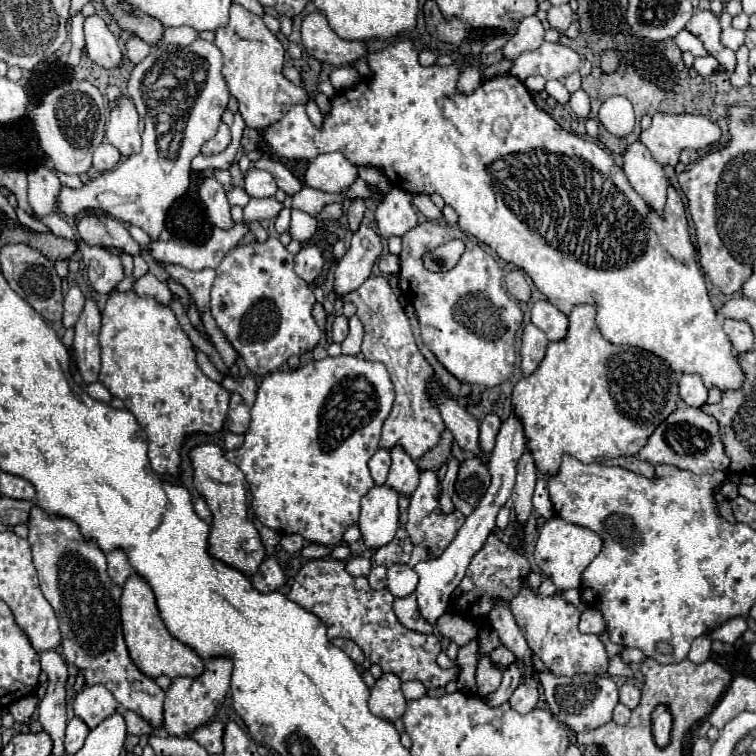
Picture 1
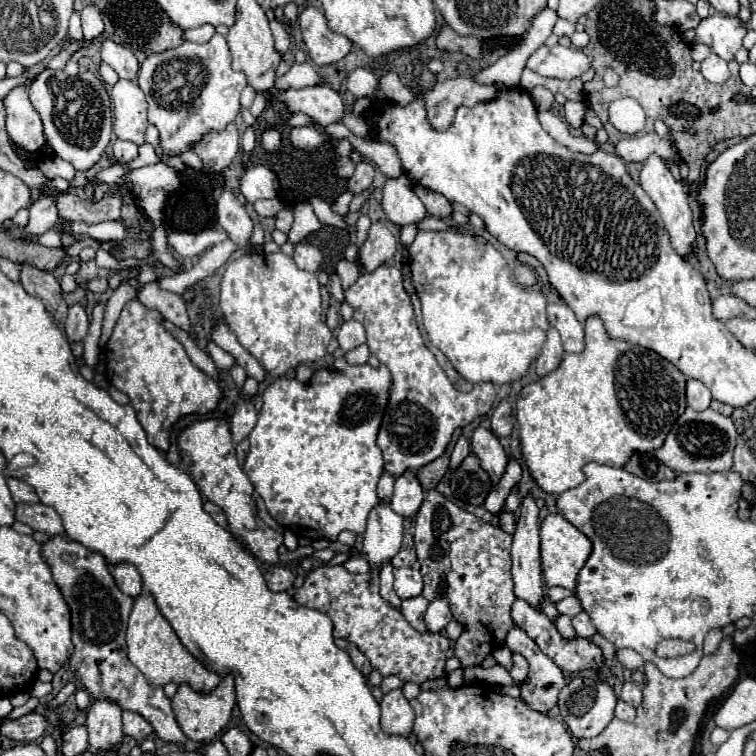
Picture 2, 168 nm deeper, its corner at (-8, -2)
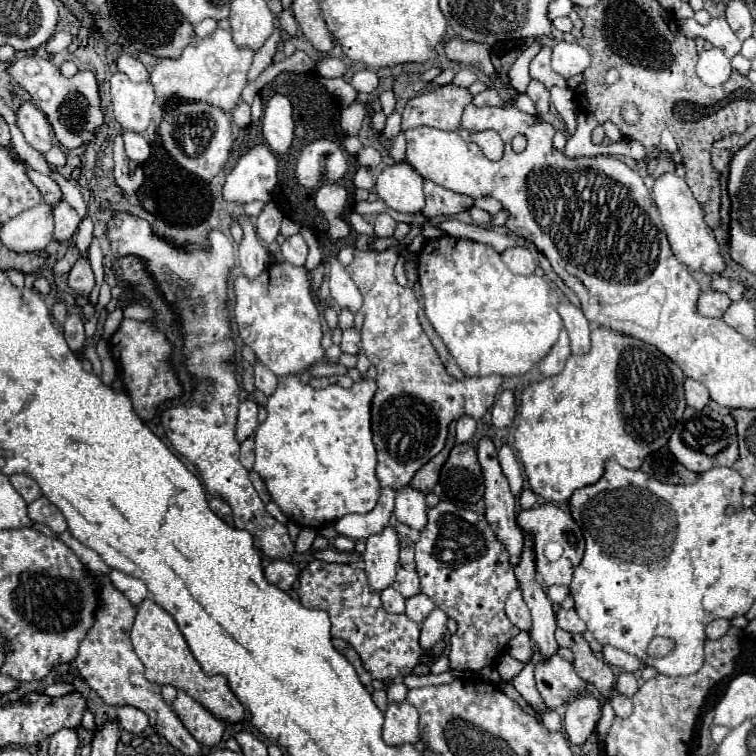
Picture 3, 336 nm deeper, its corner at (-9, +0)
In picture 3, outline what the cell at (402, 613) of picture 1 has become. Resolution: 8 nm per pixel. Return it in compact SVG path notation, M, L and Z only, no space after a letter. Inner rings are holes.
M417 594L417 596L411 596L411 598L407 600L407 610L405 610L405 614L407 614L413 622L421 624L433 608L435 608L435 604L431 602L429 596Z

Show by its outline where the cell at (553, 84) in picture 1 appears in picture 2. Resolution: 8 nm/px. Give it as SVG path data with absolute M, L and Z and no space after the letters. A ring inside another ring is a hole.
M568 100L564 104L564 116L566 116L566 122L572 126L572 128L580 128L584 124L584 114L586 114L586 108L582 102L572 102Z

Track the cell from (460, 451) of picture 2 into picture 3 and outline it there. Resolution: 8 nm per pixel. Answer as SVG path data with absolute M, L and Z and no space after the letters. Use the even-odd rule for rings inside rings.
M461 416L457 420L457 442L471 442L475 434L475 420L469 416Z

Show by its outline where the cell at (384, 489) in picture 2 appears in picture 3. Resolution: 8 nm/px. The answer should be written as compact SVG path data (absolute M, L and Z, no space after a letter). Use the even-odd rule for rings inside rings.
M383 488L377 506L369 514L363 514L363 516L349 514L349 516L337 520L333 524L333 528L339 534L349 536L353 540L361 540L361 538L367 538L371 534L377 534L389 524L389 516L393 512L393 498L395 498L395 490Z

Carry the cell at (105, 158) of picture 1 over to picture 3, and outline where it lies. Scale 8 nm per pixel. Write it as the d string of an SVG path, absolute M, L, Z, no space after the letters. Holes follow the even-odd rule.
M123 132L123 142L125 142L125 152L131 160L135 162L145 162L151 154L151 146L149 142L135 132Z

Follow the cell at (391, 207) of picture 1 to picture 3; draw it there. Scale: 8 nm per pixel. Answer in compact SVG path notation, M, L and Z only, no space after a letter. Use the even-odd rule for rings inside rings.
M407 162L387 166L377 176L377 194L379 198L397 212L415 214L425 208L423 196L423 178Z

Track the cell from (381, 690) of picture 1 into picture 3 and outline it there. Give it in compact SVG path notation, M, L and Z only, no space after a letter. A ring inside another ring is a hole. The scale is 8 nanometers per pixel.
M409 702L389 704L385 710L383 740L387 744L415 744L419 740L419 714Z

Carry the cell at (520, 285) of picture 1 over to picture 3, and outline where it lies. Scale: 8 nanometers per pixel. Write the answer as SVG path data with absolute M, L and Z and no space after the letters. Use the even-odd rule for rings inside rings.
M509 248L501 254L503 262L507 264L507 268L515 274L523 274L529 276L535 272L537 268L537 260L535 254L529 248Z

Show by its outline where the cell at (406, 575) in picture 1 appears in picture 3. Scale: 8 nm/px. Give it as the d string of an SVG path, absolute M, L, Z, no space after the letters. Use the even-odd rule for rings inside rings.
M399 566L393 588L403 598L411 598L411 596L419 594L419 574L417 574L417 570L413 566Z

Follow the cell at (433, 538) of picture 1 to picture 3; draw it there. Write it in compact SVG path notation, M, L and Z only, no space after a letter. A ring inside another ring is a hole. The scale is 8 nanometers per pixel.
M439 502L427 510L427 526L421 530L421 538L415 544L415 562L421 578L421 592L427 594L437 608L441 608L449 618L457 622L457 632L451 636L451 668L455 670L481 670L485 666L495 666L497 660L507 650L507 644L521 630L509 622L505 616L505 600L519 586L509 564L509 552L503 542L493 534L487 518L473 510L457 508L451 502Z

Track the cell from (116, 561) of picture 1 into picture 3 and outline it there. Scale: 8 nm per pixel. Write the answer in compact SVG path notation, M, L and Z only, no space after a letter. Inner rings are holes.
M111 570L111 572L109 572L109 580L111 580L113 586L115 586L119 592L123 592L135 606L139 606L139 604L145 600L145 596L147 596L145 584L143 584L139 578L129 576L129 574L121 572L121 570Z

